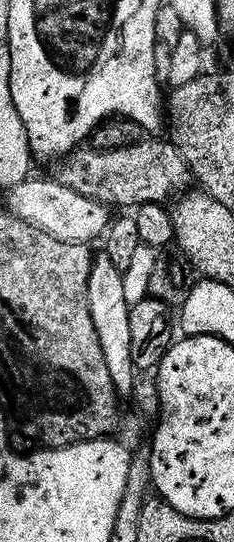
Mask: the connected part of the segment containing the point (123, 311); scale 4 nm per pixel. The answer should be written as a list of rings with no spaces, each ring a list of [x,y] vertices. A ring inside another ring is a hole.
[[[99,253],[93,259],[88,276],[88,308],[92,314],[92,324],[96,324],[96,336],[100,338],[100,348],[104,348],[104,360],[108,364],[108,373],[112,375],[112,384],[119,396],[130,396],[136,385],[136,371],[132,360],[132,324],[130,323],[130,305],[124,300],[124,271],[116,268],[105,253]]]

